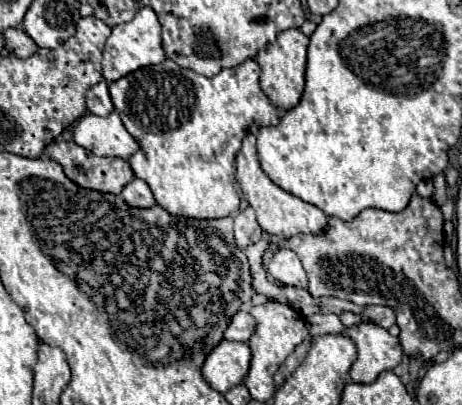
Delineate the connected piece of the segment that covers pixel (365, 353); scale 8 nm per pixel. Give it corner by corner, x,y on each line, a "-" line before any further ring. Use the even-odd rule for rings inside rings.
361,323
345,329
345,335
357,347
357,359
349,369
355,383
373,383
381,371
391,371
401,363
399,339
391,337
383,327

